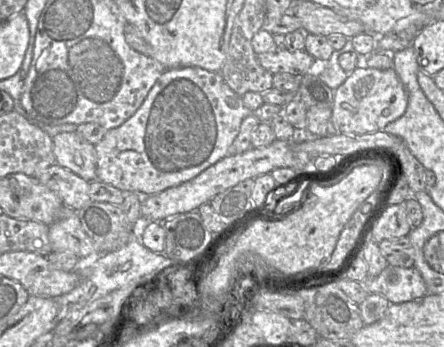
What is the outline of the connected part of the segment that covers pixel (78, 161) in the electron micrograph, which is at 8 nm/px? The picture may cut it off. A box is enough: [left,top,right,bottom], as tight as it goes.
[52,132,97,182]

